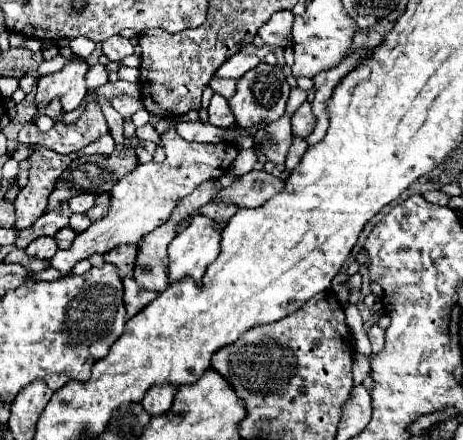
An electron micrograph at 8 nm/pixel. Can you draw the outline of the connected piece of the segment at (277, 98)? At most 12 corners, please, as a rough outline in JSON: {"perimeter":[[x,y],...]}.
{"perimeter":[[280,65],[238,79],[230,109],[240,127],[280,119],[290,85]]}

